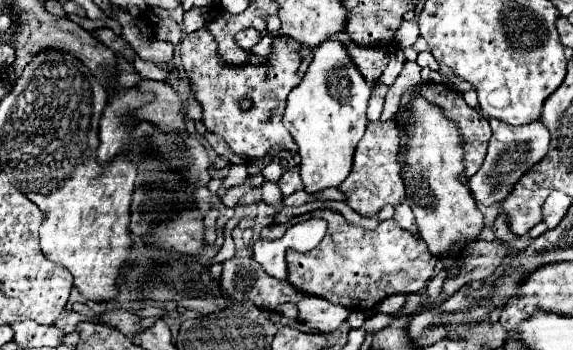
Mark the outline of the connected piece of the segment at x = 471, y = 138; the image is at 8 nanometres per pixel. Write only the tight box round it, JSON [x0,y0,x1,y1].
[417,83,491,181]

